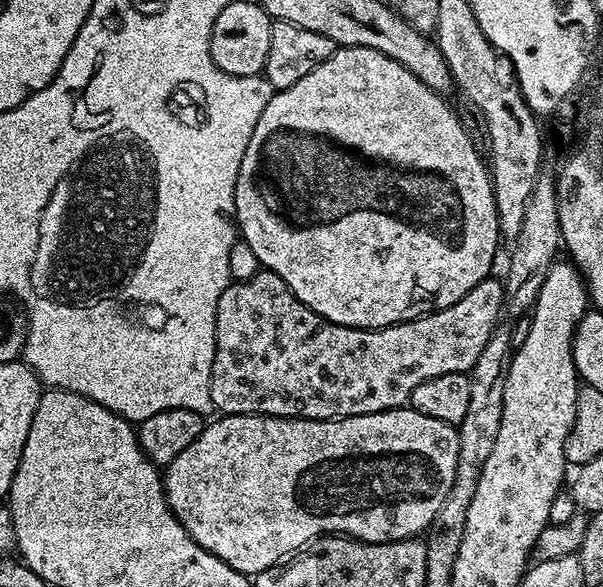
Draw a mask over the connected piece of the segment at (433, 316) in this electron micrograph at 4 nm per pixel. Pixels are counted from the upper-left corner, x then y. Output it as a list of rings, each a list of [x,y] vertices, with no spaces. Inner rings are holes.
[[[260,270],[257,275],[248,280],[235,280],[227,285],[227,288],[221,294],[221,298],[217,302],[217,318],[215,319],[215,353],[213,354],[213,370],[211,371],[211,397],[215,403],[214,411],[219,414],[228,416],[296,416],[302,420],[339,420],[342,416],[360,416],[361,414],[377,414],[385,410],[393,410],[394,408],[404,407],[410,401],[413,390],[417,386],[421,386],[421,382],[425,382],[429,378],[437,378],[441,374],[453,374],[454,372],[470,373],[471,367],[477,362],[477,354],[481,354],[481,350],[485,350],[485,342],[489,342],[489,338],[495,333],[496,328],[500,327],[499,312],[504,311],[503,307],[503,286],[498,279],[488,278],[481,281],[477,286],[473,286],[473,290],[469,290],[469,294],[465,294],[457,302],[453,302],[453,306],[445,306],[436,312],[428,312],[426,316],[419,316],[416,320],[406,320],[400,324],[394,324],[388,328],[350,328],[349,326],[341,326],[329,322],[325,317],[319,316],[309,306],[305,306],[293,294],[293,290],[289,290],[289,286],[285,286],[285,282],[281,282],[281,278],[277,278],[277,274],[266,270]]]

